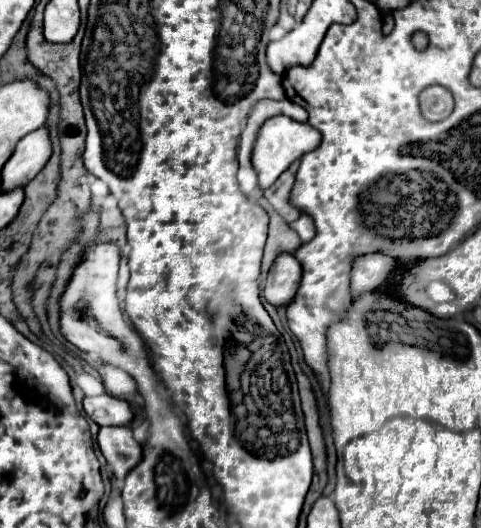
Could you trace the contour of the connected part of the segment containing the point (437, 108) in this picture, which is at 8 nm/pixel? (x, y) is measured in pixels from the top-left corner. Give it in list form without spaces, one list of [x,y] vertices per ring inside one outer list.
[[[440,85],[428,87],[420,93],[420,111],[428,121],[442,121],[454,109],[452,93]]]

